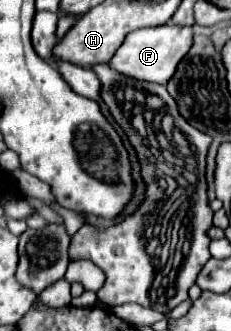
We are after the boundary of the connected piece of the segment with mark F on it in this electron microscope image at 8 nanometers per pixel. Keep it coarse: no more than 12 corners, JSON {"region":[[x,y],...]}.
{"region":[[193,26],[131,32],[109,66],[167,84],[193,46]]}

